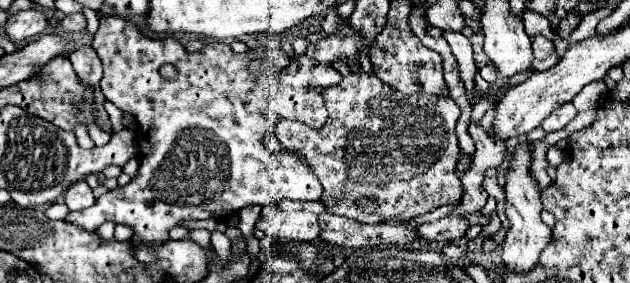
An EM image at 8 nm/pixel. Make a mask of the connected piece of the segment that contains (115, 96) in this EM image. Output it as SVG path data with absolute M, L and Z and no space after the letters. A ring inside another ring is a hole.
M101 17L99 29L97 29L97 33L95 33L91 45L95 47L95 51L97 51L97 55L99 55L99 59L101 59L101 63L103 63L101 91L103 91L105 99L111 101L113 105L117 105L121 111L131 113L131 115L137 119L137 125L139 125L139 127L137 127L135 135L137 135L141 165L139 165L137 175L135 175L125 187L119 187L119 189L113 189L113 191L109 191L109 193L103 193L103 195L95 201L95 205L91 205L91 207L87 207L87 209L83 209L83 211L79 211L79 213L69 213L67 219L65 219L67 223L73 223L73 225L77 225L79 229L85 229L85 231L89 231L89 233L97 231L105 221L111 221L111 223L115 223L115 225L127 225L127 227L133 229L131 243L133 243L135 259L137 259L139 263L153 263L153 261L157 259L159 247L165 245L165 243L169 241L169 231L171 231L173 227L179 227L179 225L185 223L185 221L197 221L197 219L209 219L209 217L213 217L213 219L227 219L227 217L235 215L239 209L243 209L243 207L247 207L247 205L263 205L263 207L265 207L265 205L275 205L275 203L281 201L281 199L317 201L317 199L321 197L323 185L319 183L319 179L317 179L317 175L311 171L311 167L305 167L305 183L275 183L275 153L269 151L269 149L265 147L265 143L263 143L265 135L271 131L271 121L269 121L269 117L267 117L267 113L265 113L267 101L269 101L269 99L267 99L267 91L259 89L259 87L249 79L249 71L247 71L249 57L247 57L245 53L237 55L237 53L231 51L231 47L229 47L227 43L215 41L215 43L205 45L205 49L203 49L201 53L189 55L189 53L185 51L185 47L183 47L179 41L175 41L173 37L163 39L163 41L147 39L147 37L143 37L143 35L139 33L139 29L135 27L135 23L131 23L129 19L123 19L123 17ZM163 63L173 63L173 65L179 69L179 77L173 79L173 81L163 79L163 77L159 75L159 67L161 67Z

